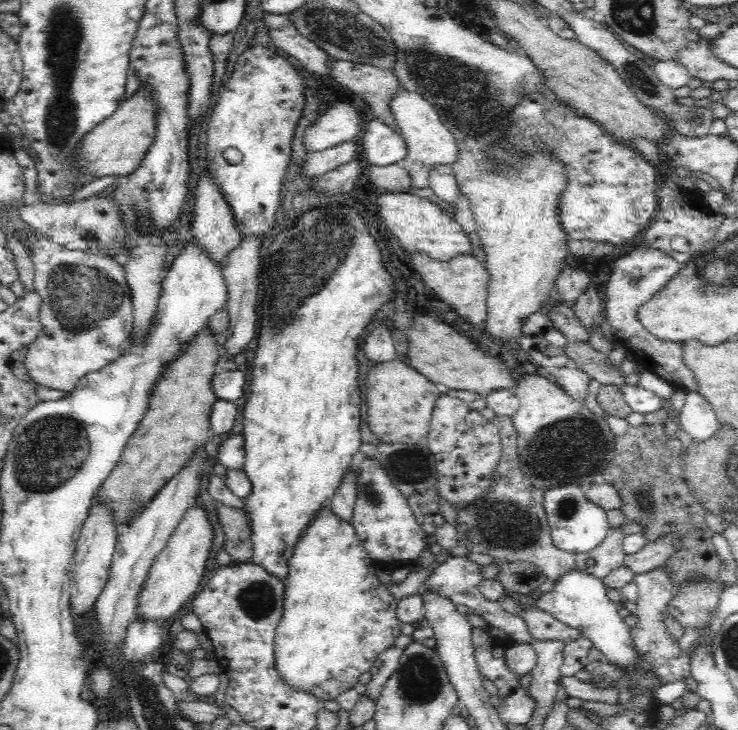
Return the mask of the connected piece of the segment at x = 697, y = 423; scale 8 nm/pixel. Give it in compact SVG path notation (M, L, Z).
M692 390L687 392L678 422L688 434L690 443L706 442L721 428L714 411Z

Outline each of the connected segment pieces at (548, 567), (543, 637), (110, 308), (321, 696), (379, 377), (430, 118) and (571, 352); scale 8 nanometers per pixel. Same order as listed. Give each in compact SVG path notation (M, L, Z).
M495 415L490 421L501 436L501 453L495 462L496 466L492 468L490 486L486 486L482 493L473 499L458 503L456 506L456 510L458 510L456 526L460 524L466 528L464 530L466 532L466 550L469 553L478 552L478 554L490 556L492 560L499 563L515 560L531 562L552 584L558 584L560 578L564 578L570 572L579 572L601 581L612 570L622 567L622 559L626 554L621 547L624 532L620 531L620 527L612 528L602 544L586 554L570 555L568 552L554 548L543 505L544 493L536 490L524 480L520 464L518 464L517 440L511 417Z
M530 610L523 619L531 640L536 642L562 642L565 644L580 636L578 631L562 624L547 612Z
M24 228L22 232L12 229L14 240L22 247L28 248L34 262L34 288L44 299L40 319L44 323L44 333L26 352L24 366L28 370L32 383L38 383L54 390L70 392L89 372L106 366L117 354L134 332L134 307L131 288L127 284L126 270L108 256L100 256L94 252L67 249L64 245L52 241L32 228Z
M329 508L322 510L321 514L314 524L306 530L305 534L302 536L302 540L298 543L294 554L289 560L290 570L288 576L283 583L285 590L284 600L283 600L283 613L280 622L275 630L275 637L273 640L273 669L278 675L278 679L282 682L284 687L288 688L288 691L296 694L306 695L314 701L318 701L318 704L326 704L326 702L334 702L342 694L349 692L354 689L354 686L359 683L358 678L362 674L370 671L374 666L376 659L381 654L384 654L388 648L394 647L396 639L400 634L402 634L403 622L398 617L398 598L395 597L387 586L380 583L375 575L375 563L369 556L360 548L357 538L354 536L354 529L351 523L340 522L337 518L334 518L330 514Z
M398 358L376 363L364 378L366 422L380 441L418 444L430 432L434 406L441 395L435 382Z
M400 85L390 95L389 111L396 122L396 133L401 138L405 153L399 160L409 180L409 186L424 188L427 186L427 172L430 165L436 163L452 164L457 157L457 148L449 128L442 123L437 109L433 107L421 92L410 91Z
M567 342L564 356L571 364L601 384L613 384L617 387L624 384L620 373L606 362L606 355L594 350L587 342Z

